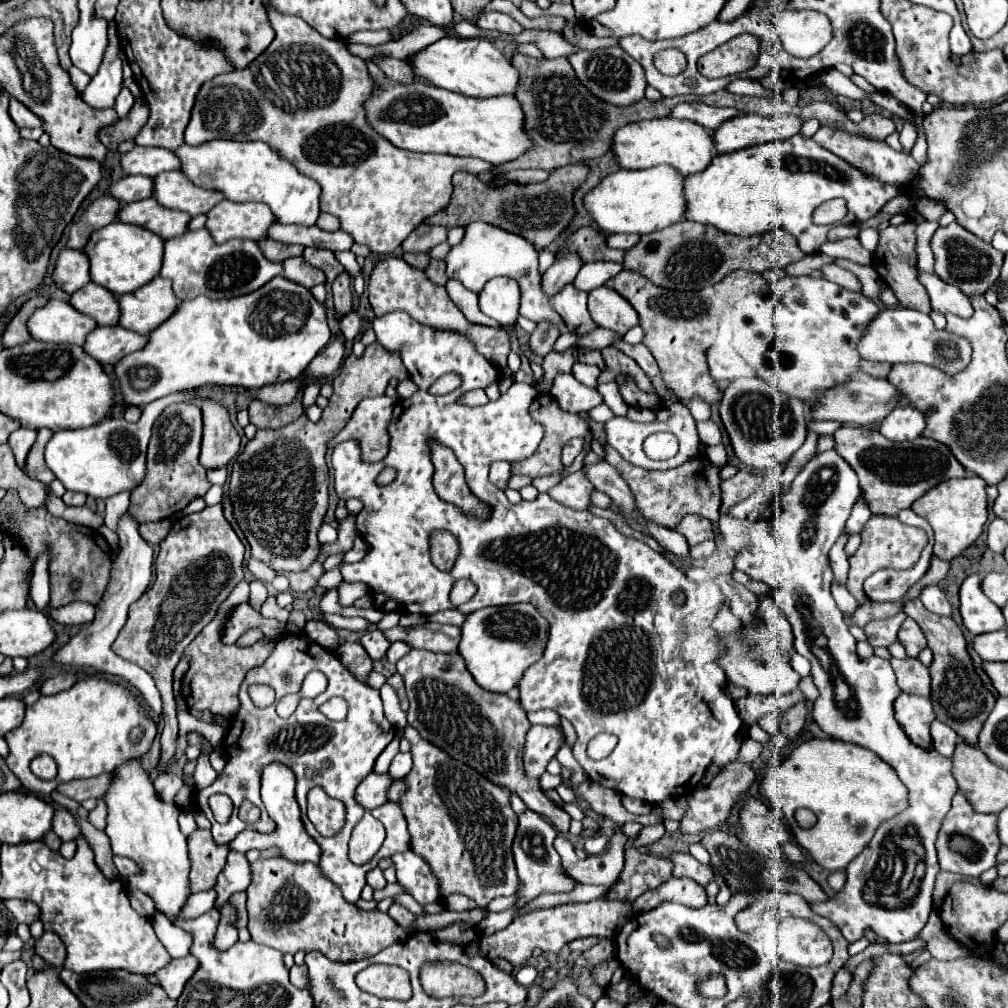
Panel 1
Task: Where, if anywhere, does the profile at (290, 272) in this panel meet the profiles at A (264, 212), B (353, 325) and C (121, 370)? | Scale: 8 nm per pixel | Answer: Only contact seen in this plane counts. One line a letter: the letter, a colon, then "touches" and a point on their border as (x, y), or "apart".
A: apart
B: apart
C: touches (295, 281)

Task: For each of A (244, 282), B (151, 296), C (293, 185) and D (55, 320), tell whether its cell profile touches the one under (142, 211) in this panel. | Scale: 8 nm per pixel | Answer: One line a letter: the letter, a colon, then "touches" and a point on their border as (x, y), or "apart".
A: touches (176, 236)
B: apart
C: apart
D: apart

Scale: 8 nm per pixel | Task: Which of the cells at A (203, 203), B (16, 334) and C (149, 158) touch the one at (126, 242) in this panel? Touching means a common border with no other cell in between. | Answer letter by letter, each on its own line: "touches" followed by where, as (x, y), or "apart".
A: apart
B: apart
C: apart

